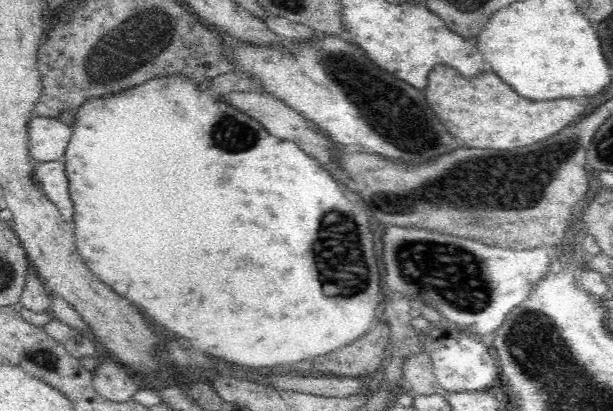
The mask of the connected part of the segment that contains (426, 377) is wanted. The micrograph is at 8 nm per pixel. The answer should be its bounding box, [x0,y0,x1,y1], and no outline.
[403,354,441,395]

